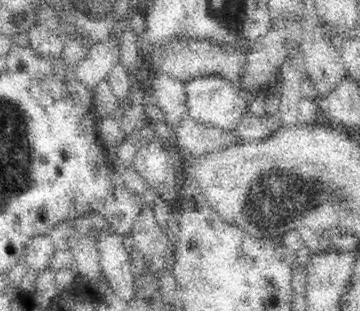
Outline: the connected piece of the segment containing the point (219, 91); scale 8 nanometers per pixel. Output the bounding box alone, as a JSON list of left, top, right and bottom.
[185,75,252,129]

